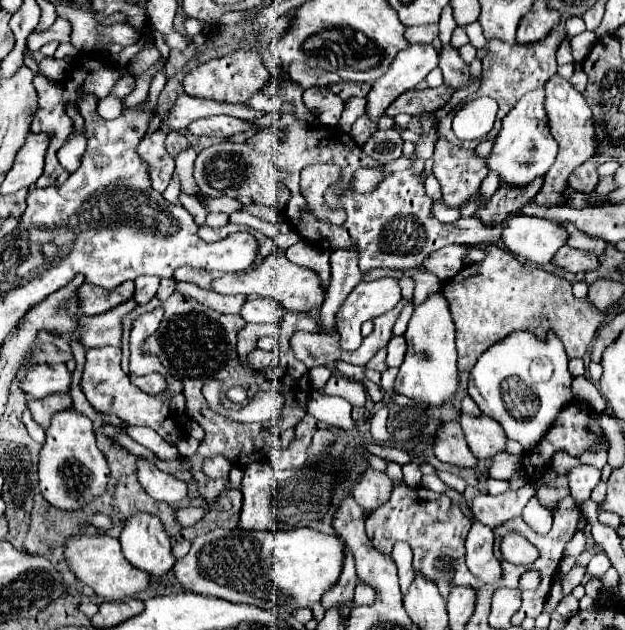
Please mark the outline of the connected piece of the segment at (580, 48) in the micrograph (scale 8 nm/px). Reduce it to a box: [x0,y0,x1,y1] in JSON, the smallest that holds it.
[571,31,597,63]

